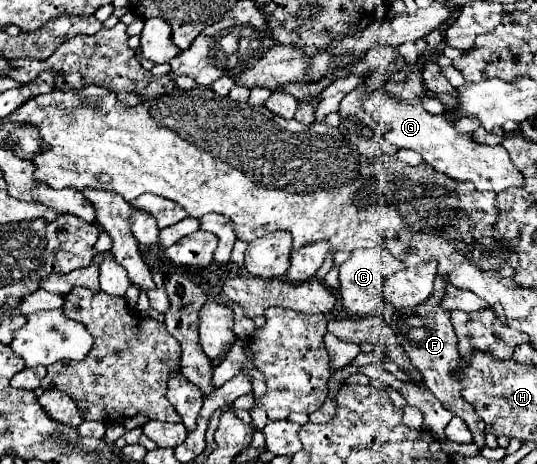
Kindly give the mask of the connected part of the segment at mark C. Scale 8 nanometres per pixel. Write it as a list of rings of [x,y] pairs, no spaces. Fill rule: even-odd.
[[[364,248],[364,250],[354,250],[352,256],[340,266],[340,296],[342,296],[342,306],[352,318],[362,318],[362,316],[380,316],[381,298],[384,300],[384,280],[392,274],[402,270],[404,264],[402,260],[394,258],[388,250],[384,248]]]

